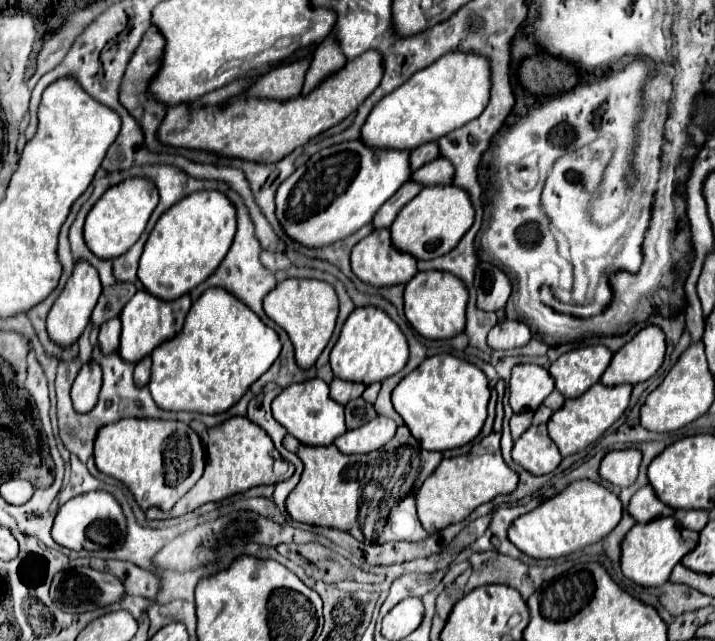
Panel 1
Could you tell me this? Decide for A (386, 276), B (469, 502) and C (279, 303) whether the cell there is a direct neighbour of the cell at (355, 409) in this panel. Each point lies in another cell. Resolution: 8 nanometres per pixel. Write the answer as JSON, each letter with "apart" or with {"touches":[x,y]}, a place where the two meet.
{"A":"apart","B":"apart","C":"apart"}

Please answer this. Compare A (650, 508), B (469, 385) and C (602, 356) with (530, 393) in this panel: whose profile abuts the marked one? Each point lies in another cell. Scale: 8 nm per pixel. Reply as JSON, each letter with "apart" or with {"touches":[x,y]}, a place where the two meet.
{"A":"apart","B":"apart","C":{"touches":[552,378]}}

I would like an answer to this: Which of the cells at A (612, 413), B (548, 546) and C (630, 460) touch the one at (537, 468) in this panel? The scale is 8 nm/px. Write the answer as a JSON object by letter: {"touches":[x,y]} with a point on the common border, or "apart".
{"A":{"touches":[552,440]},"B":"apart","C":"apart"}

